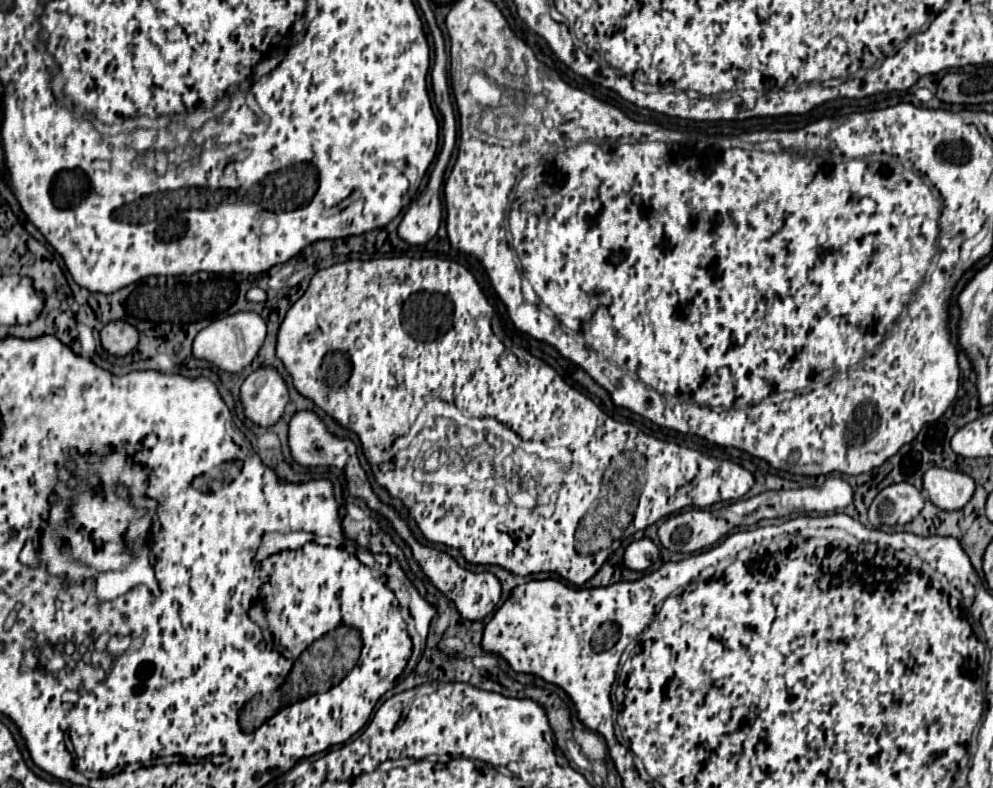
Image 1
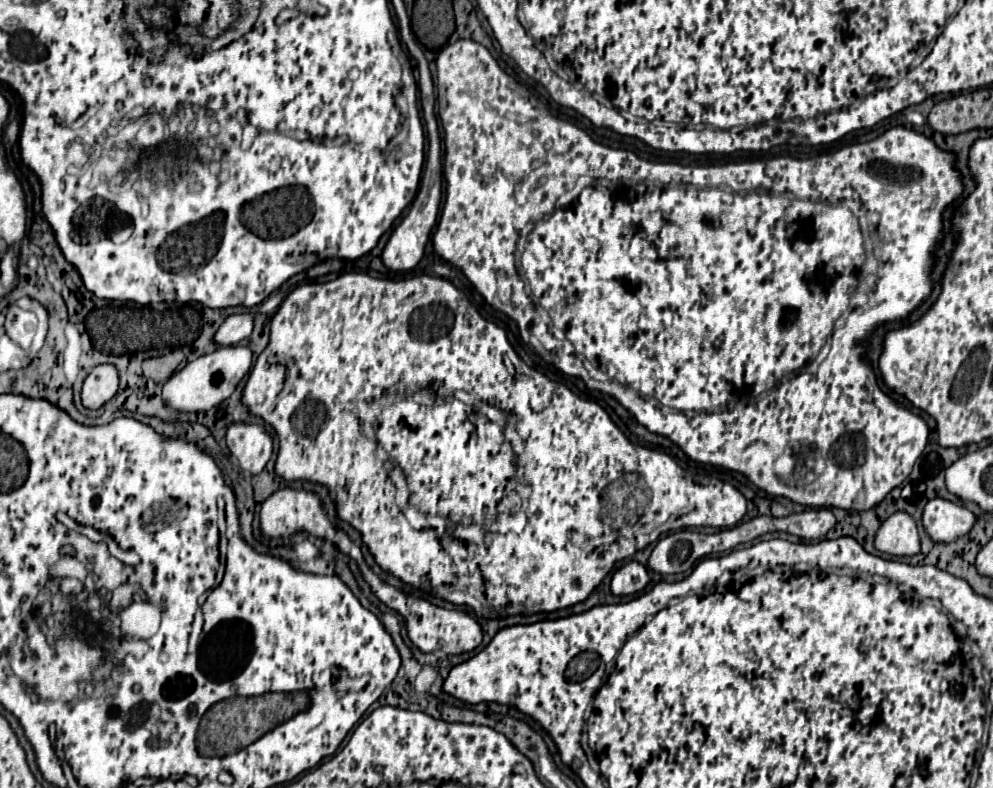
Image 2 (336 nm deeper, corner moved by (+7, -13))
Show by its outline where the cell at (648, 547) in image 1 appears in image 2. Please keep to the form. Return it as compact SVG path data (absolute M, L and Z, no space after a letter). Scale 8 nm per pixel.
M632 560L614 572L610 588L612 588L612 594L616 596L630 596L630 594L644 590L648 580L650 578L648 578L646 568L640 562Z

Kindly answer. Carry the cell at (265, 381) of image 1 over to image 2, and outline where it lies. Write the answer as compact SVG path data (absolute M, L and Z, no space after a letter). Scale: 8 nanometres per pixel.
M232 422L226 432L226 444L242 470L250 474L262 472L274 450L274 442L266 426L252 422Z

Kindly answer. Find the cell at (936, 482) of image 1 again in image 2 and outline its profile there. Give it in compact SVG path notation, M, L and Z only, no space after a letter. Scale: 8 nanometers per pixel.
M934 498L926 504L922 524L934 542L952 542L970 532L976 516L958 502Z

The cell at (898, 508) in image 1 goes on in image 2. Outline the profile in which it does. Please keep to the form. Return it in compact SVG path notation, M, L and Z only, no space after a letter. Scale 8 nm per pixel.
M894 512L888 516L874 538L874 546L880 552L892 556L912 556L920 552L920 536L914 518L908 512Z

